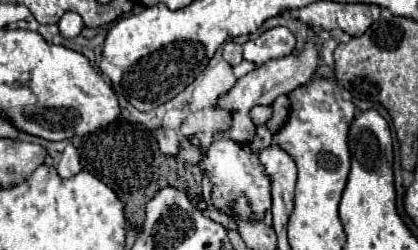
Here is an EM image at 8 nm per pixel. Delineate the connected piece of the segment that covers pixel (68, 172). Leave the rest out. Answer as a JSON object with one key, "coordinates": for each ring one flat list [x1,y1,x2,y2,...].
{"coordinates":[[72,144,66,146,66,150,64,150,64,154,62,154,60,164,58,164,56,170,58,170,60,178,72,178,74,174,78,174,82,170,80,156,78,156,78,152,76,152,76,148]]}

